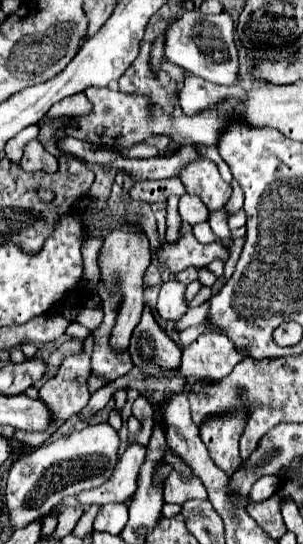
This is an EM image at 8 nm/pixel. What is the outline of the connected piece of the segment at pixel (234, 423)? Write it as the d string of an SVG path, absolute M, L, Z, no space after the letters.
M233 409L227 415L215 415L215 419L207 419L203 427L199 427L201 439L209 449L211 459L225 473L233 473L243 461L239 455L239 437L247 425L249 409Z

